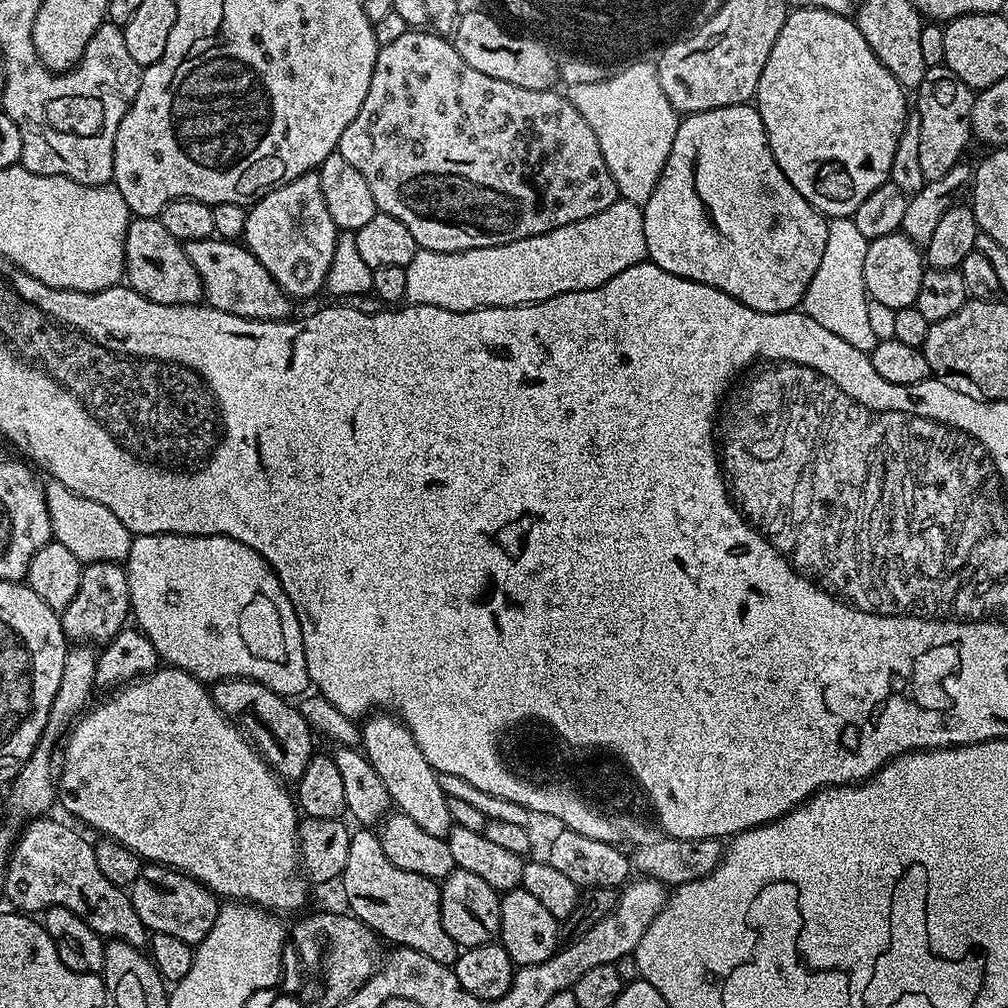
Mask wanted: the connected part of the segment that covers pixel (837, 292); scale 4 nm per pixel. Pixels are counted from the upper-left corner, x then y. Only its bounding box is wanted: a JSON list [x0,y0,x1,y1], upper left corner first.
[802,242,878,354]

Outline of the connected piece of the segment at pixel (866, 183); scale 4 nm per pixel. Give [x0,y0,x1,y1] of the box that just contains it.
[754,7,910,218]

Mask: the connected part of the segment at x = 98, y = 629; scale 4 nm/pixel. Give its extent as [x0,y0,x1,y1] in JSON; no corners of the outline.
[59,561,131,646]

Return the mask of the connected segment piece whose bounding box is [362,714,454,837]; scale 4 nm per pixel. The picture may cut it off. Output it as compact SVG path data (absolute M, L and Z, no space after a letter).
M392 714L369 715L362 724L362 751L378 778L382 778L382 786L386 786L398 811L414 818L426 834L447 837L454 825L448 797L440 785L441 775L426 762L426 754L418 750L418 742L414 742L414 734L410 734L407 726Z

